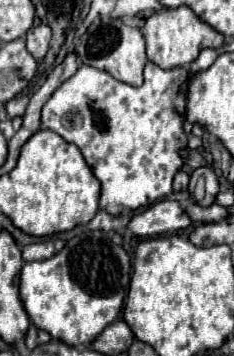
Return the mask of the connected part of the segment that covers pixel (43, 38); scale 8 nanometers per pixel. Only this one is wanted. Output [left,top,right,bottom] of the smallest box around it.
[25,25,51,59]

